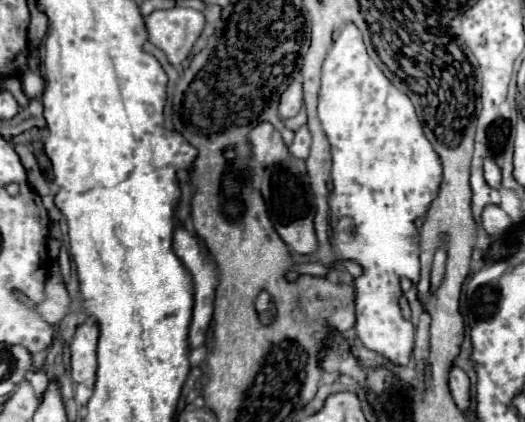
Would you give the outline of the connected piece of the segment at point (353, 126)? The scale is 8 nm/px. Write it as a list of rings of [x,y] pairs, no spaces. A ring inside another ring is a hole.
[[[354,23],[344,25],[344,29],[340,31],[338,39],[334,41],[334,45],[332,45],[324,65],[322,65],[322,85],[320,85],[320,93],[318,93],[318,117],[320,117],[320,123],[324,127],[324,133],[326,133],[328,141],[332,145],[332,183],[334,183],[334,189],[330,193],[330,225],[332,225],[332,233],[334,233],[332,235],[332,245],[334,245],[336,257],[352,259],[362,267],[362,275],[352,281],[352,287],[354,287],[354,293],[356,293],[354,305],[356,305],[356,333],[358,333],[358,339],[364,343],[366,349],[376,351],[378,355],[386,357],[394,365],[408,365],[412,349],[414,349],[414,331],[416,331],[416,327],[402,317],[402,309],[400,309],[400,303],[398,303],[398,299],[402,297],[400,279],[408,277],[408,279],[412,279],[412,283],[418,283],[418,279],[420,279],[420,261],[418,261],[418,253],[416,253],[418,251],[418,243],[416,243],[418,229],[416,229],[414,221],[420,215],[426,215],[432,199],[438,195],[440,179],[442,179],[440,155],[436,155],[436,151],[432,151],[432,145],[428,143],[428,139],[426,139],[426,135],[420,127],[420,121],[416,117],[414,105],[408,99],[408,95],[404,95],[396,85],[392,85],[392,81],[380,71],[380,67],[376,63],[372,63],[372,59],[366,51],[364,39],[360,35],[360,29]]]

